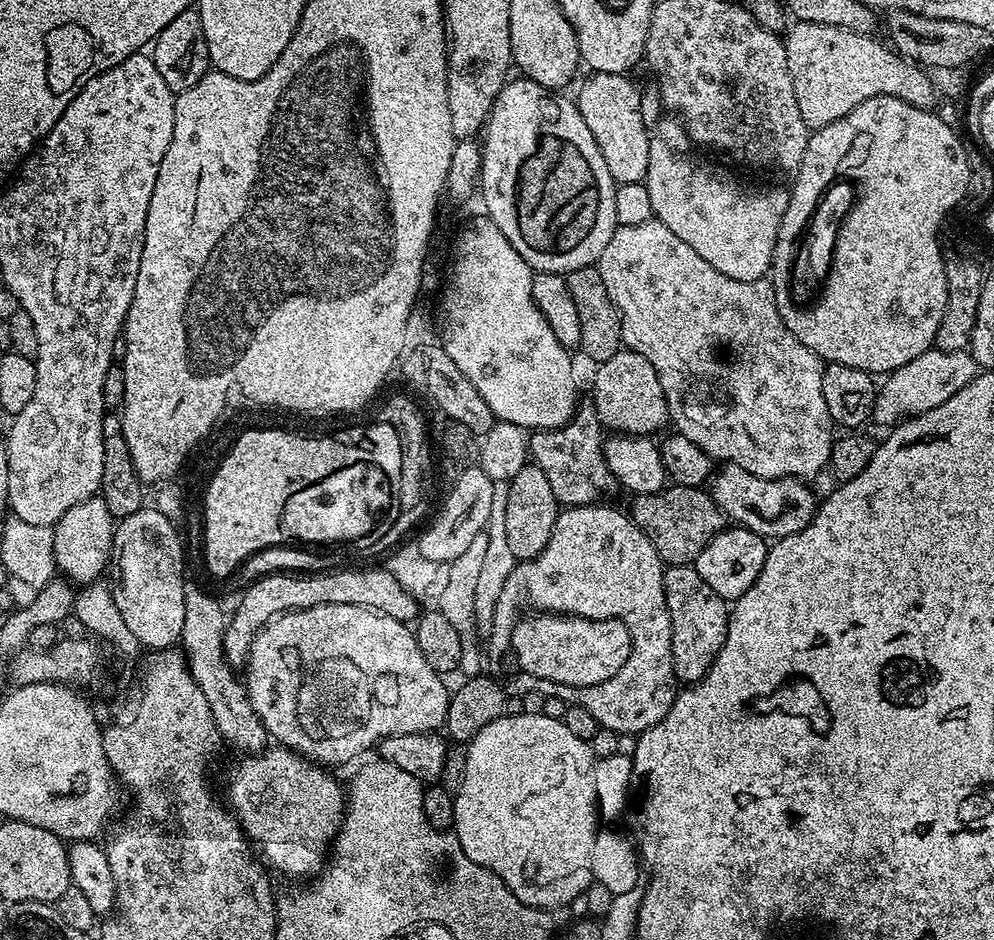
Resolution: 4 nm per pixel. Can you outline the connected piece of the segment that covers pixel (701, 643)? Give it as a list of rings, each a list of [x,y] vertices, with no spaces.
[[[674,564],[665,567],[664,593],[666,594],[666,610],[670,614],[670,630],[672,631],[672,675],[681,685],[697,684],[710,670],[718,650],[726,642],[726,630],[730,615],[729,601],[722,599],[706,582],[702,582],[702,574],[692,564]]]

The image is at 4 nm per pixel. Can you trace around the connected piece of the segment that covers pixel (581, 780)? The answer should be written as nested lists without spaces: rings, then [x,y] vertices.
[[[528,712],[525,716],[509,716],[503,714],[496,720],[484,726],[472,740],[467,742],[468,753],[464,756],[464,773],[460,776],[460,789],[454,792],[453,820],[451,831],[456,833],[460,848],[478,866],[498,874],[502,882],[518,898],[522,904],[532,908],[547,910],[547,908],[560,908],[571,900],[579,901],[584,892],[593,884],[594,880],[588,873],[588,848],[592,848],[592,792],[594,779],[591,778],[594,757],[591,743],[584,740],[568,724],[555,720],[552,716],[539,716],[536,712]]]

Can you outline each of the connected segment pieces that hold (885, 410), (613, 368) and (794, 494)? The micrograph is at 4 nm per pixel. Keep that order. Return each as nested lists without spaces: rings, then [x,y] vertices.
[[[933,346],[918,354],[914,362],[906,362],[906,366],[883,377],[884,384],[882,380],[876,394],[872,420],[892,426],[907,417],[934,410],[934,406],[942,406],[946,398],[954,398],[954,394],[958,394],[958,390],[962,390],[962,386],[969,384],[977,374],[978,365],[971,351],[943,352],[941,348]]]
[[[621,350],[614,354],[614,358],[606,358],[599,361],[596,377],[592,380],[592,397],[590,403],[596,410],[601,425],[605,429],[611,430],[616,434],[627,434],[629,436],[651,437],[652,432],[663,433],[664,427],[669,427],[670,417],[668,415],[668,403],[666,394],[662,390],[662,382],[658,382],[658,374],[654,374],[654,366],[642,358],[642,354]]]
[[[721,463],[715,469],[714,475],[710,480],[710,495],[712,501],[724,511],[725,517],[733,525],[749,528],[754,534],[763,536],[769,541],[775,542],[781,536],[789,536],[795,532],[801,532],[816,513],[818,507],[818,496],[815,496],[810,489],[807,488],[803,479],[794,476],[783,476],[782,478],[762,478],[750,474],[746,470],[742,470],[742,466],[737,464]]]

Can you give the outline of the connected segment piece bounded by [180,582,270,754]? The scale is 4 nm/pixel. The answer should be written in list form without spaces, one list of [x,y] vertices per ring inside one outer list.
[[[192,582],[185,583],[186,622],[182,626],[182,651],[188,661],[194,682],[198,682],[198,690],[206,694],[206,702],[210,702],[210,714],[214,718],[216,728],[225,741],[228,740],[238,752],[255,754],[269,747],[270,737],[264,725],[260,723],[252,703],[248,701],[248,692],[243,683],[232,674],[233,665],[228,663],[224,653],[224,625],[226,612],[208,592],[203,592]]]

